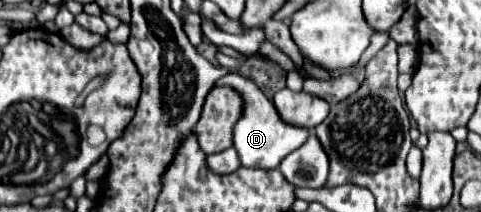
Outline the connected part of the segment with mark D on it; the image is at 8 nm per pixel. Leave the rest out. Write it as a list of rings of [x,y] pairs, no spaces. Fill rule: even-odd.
[[[228,73],[224,77],[220,77],[216,81],[215,86],[230,86],[240,93],[240,97],[244,99],[242,105],[242,115],[234,125],[234,149],[238,151],[238,159],[242,163],[242,167],[260,167],[260,169],[276,169],[280,165],[280,161],[292,153],[294,149],[298,149],[306,137],[308,131],[304,129],[296,129],[288,123],[284,123],[274,107],[274,103],[268,101],[268,97],[248,79],[242,77],[238,73]]]

